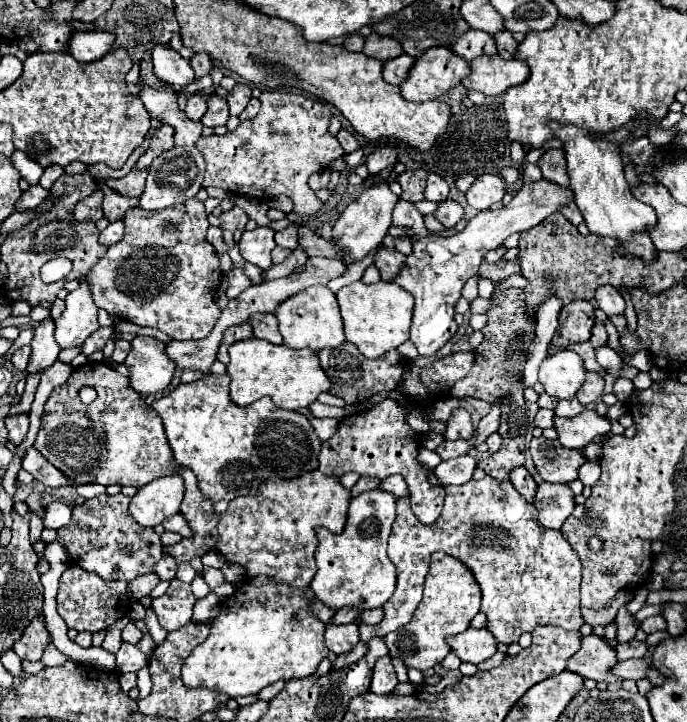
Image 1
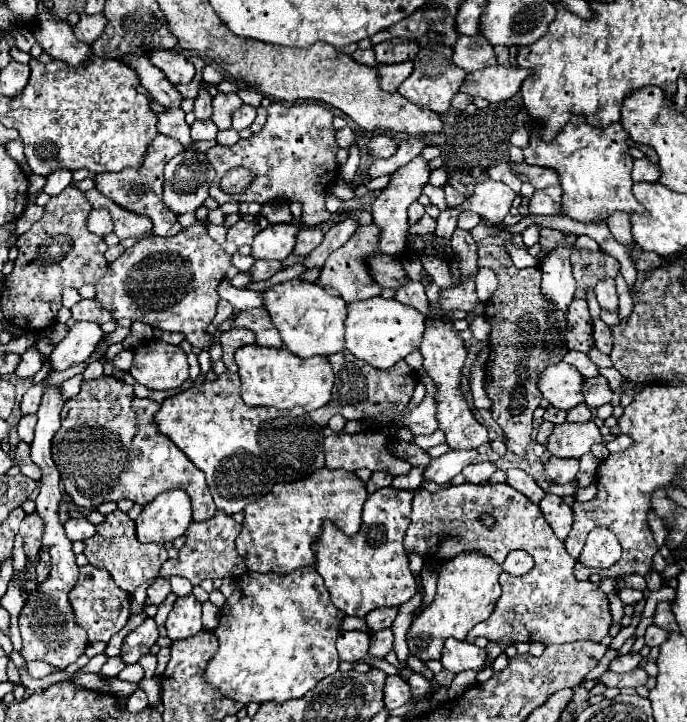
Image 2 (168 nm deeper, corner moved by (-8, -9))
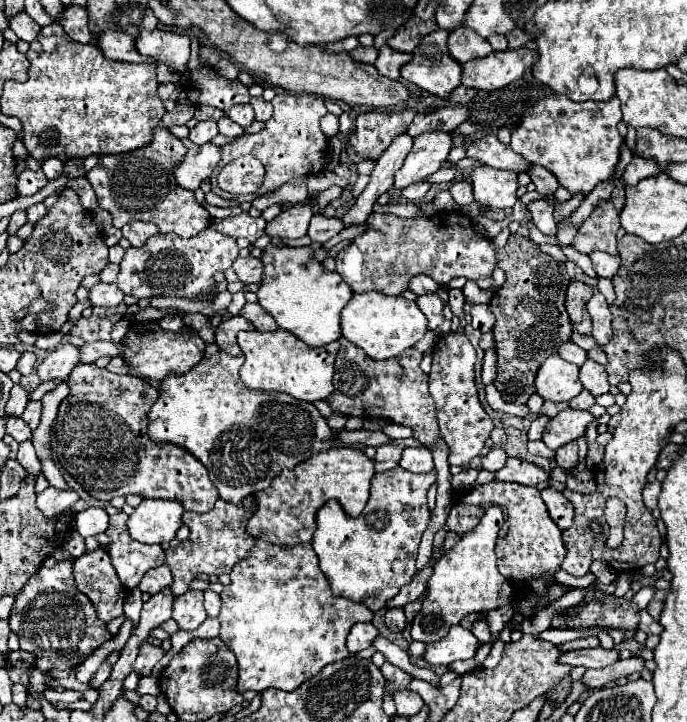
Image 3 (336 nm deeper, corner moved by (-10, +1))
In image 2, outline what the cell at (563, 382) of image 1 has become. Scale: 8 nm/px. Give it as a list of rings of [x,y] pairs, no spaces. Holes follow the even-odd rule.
[[[558,363],[546,367],[540,373],[538,389],[550,405],[568,411],[584,401],[582,381],[584,377],[576,371],[576,367],[570,367],[568,363]]]

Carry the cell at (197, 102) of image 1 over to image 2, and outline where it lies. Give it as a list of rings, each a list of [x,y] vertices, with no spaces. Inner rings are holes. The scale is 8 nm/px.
[[[194,121],[192,131],[190,131],[190,135],[192,135],[194,141],[216,139],[216,133],[218,133],[218,127],[212,121]]]

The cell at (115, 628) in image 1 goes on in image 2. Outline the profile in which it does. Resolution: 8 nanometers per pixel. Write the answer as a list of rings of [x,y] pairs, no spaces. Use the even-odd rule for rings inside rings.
[[[112,657],[104,663],[104,667],[100,669],[100,675],[106,679],[114,679],[122,669],[124,669],[124,661],[120,657]]]

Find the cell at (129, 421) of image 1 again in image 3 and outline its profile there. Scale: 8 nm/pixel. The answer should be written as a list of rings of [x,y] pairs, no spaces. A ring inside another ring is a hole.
[[[76,365],[68,377],[70,395],[62,401],[56,419],[56,455],[60,465],[84,487],[84,491],[108,503],[114,495],[140,495],[140,497],[162,497],[188,503],[188,511],[206,513],[218,501],[218,491],[214,489],[206,467],[186,449],[174,443],[156,443],[148,437],[148,411],[158,401],[160,393],[142,377],[136,375],[116,375],[108,369],[98,369],[94,365]]]

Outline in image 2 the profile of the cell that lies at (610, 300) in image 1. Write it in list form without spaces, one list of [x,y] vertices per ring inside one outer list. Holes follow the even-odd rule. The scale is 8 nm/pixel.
[[[600,279],[600,283],[596,283],[594,287],[594,293],[602,309],[618,311],[618,293],[616,293],[614,279]]]

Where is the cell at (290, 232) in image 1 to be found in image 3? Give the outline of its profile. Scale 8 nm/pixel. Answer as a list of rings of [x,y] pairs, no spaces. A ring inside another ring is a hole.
[[[316,213],[310,221],[308,237],[312,239],[312,243],[326,243],[340,231],[342,231],[342,221],[338,217],[326,217],[326,215]]]

